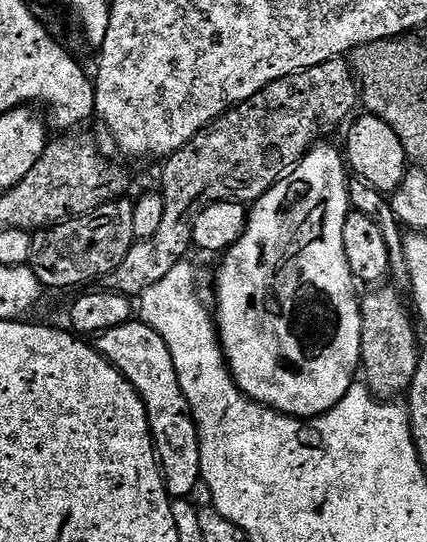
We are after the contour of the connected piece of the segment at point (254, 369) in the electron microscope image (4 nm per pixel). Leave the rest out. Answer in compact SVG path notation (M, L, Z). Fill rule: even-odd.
M316 144L311 151L300 160L299 165L286 176L276 182L275 187L258 202L250 207L245 232L231 245L231 249L222 255L223 263L219 266L219 275L215 278L215 302L213 314L217 319L219 343L223 345L223 354L227 358L227 367L235 377L239 391L252 398L253 401L267 406L270 410L278 410L280 414L288 414L291 418L316 418L327 414L357 382L363 357L361 356L361 302L355 298L357 283L351 274L349 260L345 260L345 220L351 210L351 192L349 189L349 167L344 155L339 154L331 146Z

